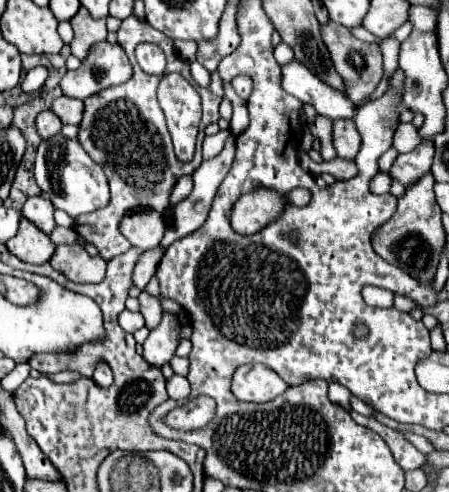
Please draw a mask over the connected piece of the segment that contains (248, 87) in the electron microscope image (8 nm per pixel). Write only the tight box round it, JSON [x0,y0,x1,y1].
[230,76,252,100]

